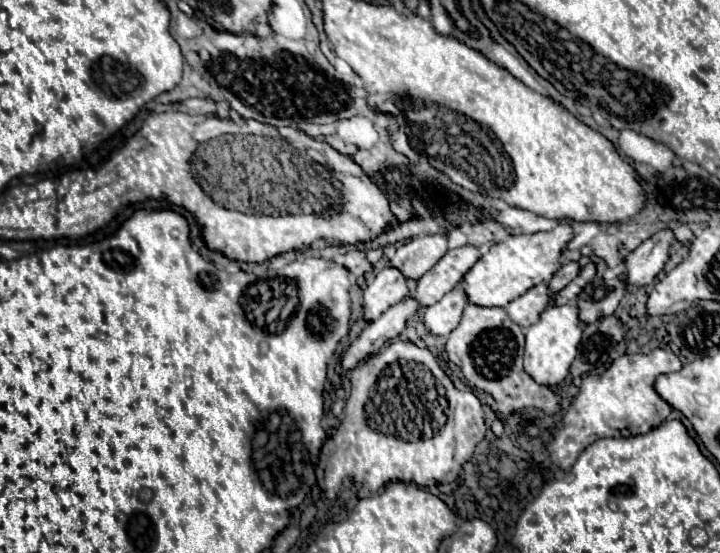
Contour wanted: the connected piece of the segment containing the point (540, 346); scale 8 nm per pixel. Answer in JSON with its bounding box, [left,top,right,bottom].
[524,305,582,387]

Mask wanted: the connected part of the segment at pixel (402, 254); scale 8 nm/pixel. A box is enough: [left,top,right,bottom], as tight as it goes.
[390,235,448,279]

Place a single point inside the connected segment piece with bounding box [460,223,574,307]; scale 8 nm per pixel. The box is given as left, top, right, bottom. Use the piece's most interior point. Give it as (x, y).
(507, 269)

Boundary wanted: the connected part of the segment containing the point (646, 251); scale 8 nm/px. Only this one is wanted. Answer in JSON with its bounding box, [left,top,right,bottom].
[622,229,674,287]

